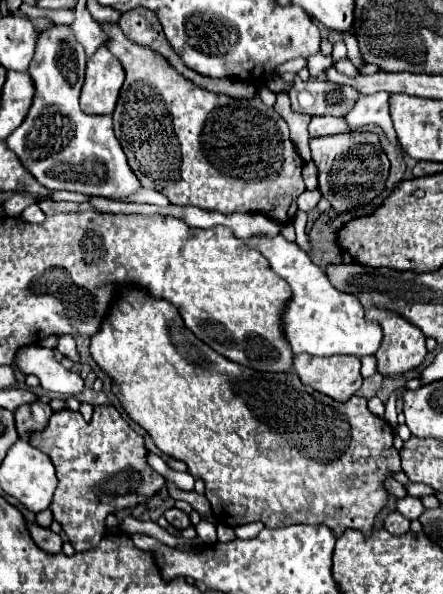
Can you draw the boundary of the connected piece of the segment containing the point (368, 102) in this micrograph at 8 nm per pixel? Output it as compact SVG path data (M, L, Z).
M376 92L370 96L360 96L356 106L346 114L346 120L352 130L360 130L366 124L378 124L392 144L396 142L396 132L390 120L390 92Z

